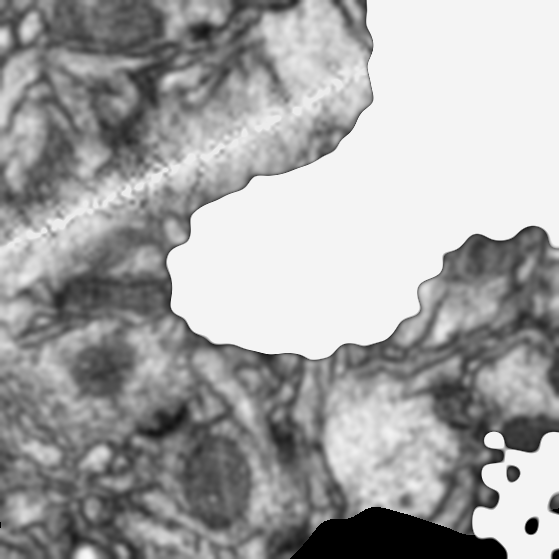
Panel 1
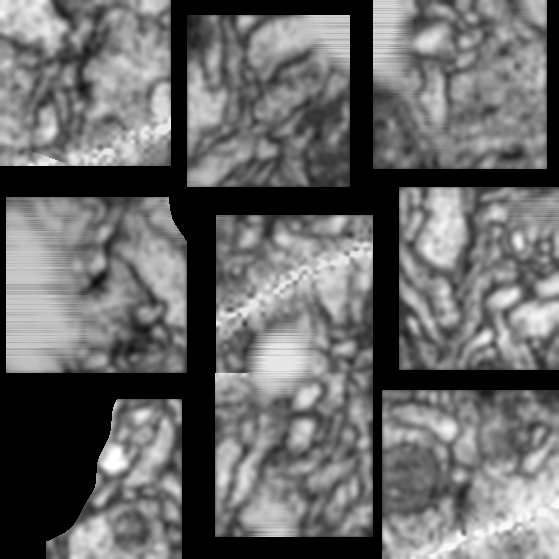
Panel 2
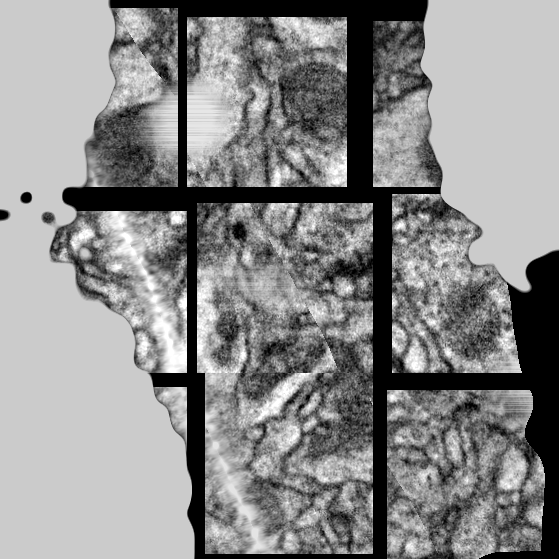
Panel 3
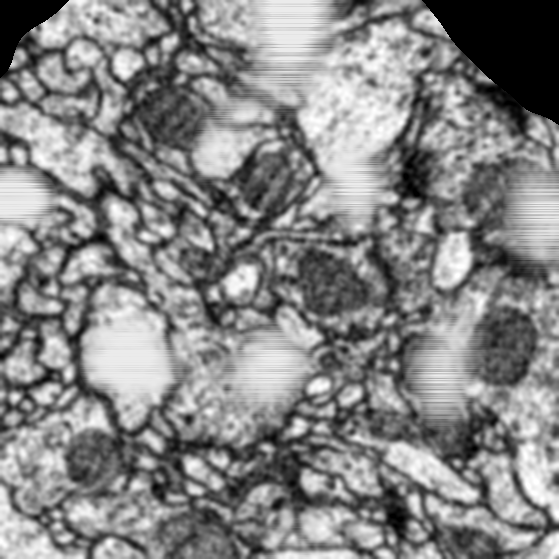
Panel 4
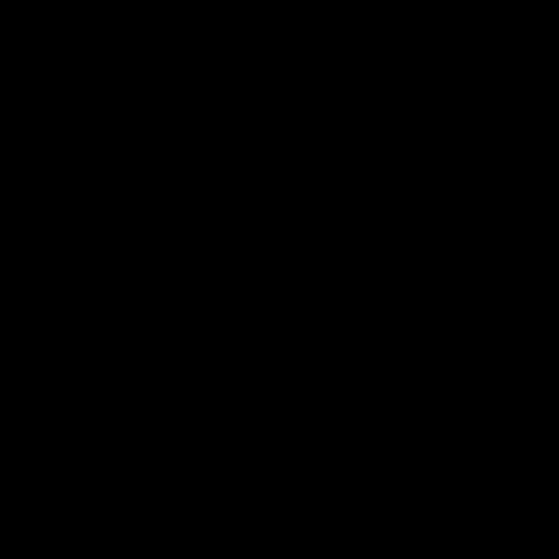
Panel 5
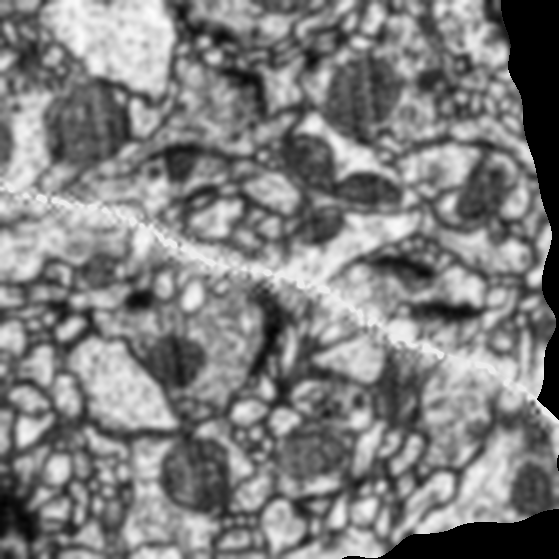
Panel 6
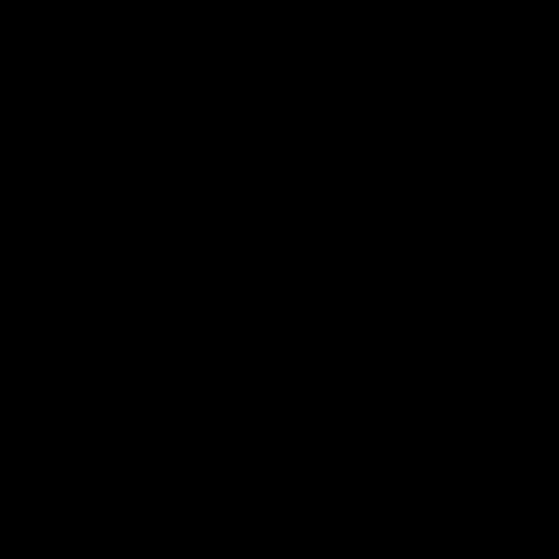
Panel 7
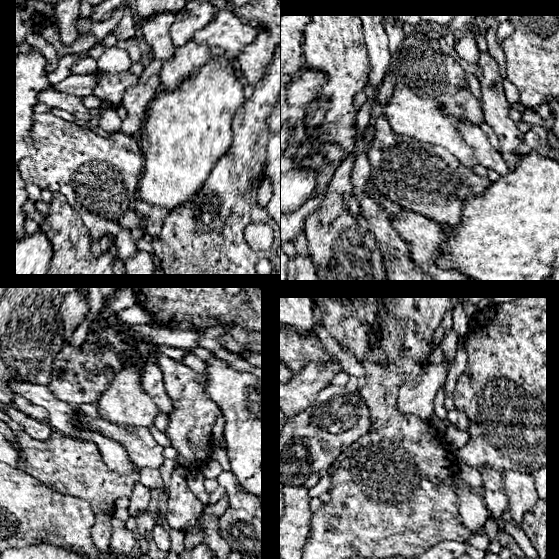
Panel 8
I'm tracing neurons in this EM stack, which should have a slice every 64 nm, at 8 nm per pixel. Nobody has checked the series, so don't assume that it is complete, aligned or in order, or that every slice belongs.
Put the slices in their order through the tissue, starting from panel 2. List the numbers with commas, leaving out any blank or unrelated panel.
2, 1, 4, 8, 6, 3

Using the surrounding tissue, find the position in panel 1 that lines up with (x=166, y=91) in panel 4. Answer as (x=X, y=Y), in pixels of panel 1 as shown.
(x=511, y=263)

